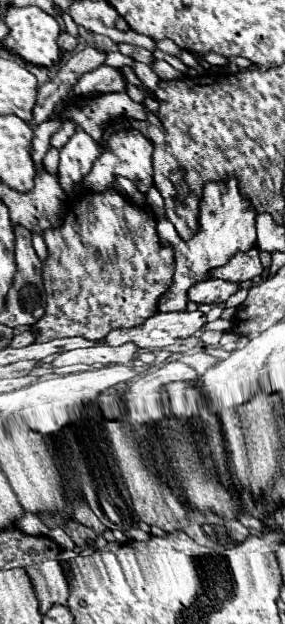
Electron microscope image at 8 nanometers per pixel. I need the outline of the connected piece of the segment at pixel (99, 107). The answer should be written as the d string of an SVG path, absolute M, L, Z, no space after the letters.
M116 92L116 94L102 94L92 100L78 98L74 106L68 106L64 110L64 116L68 120L74 120L78 128L86 130L94 140L100 142L102 130L108 124L108 120L114 120L118 116L146 120L144 108L146 106L142 102L134 102L126 92Z

